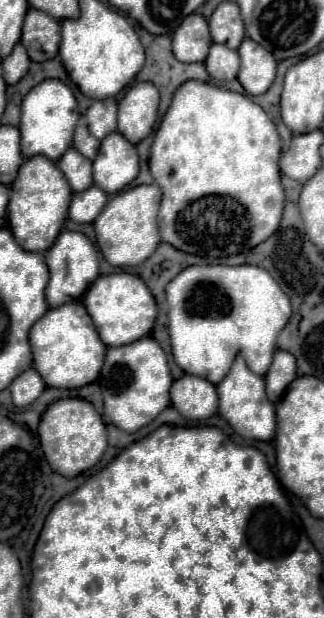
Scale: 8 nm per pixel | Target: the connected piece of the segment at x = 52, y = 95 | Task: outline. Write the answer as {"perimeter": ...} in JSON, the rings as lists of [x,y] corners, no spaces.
{"perimeter":[[[44,80],[34,86],[24,102],[22,102],[22,120],[20,120],[20,138],[22,138],[22,154],[26,158],[42,154],[54,162],[62,158],[62,152],[72,146],[72,136],[76,122],[80,118],[76,98],[72,90],[60,80]]]}

